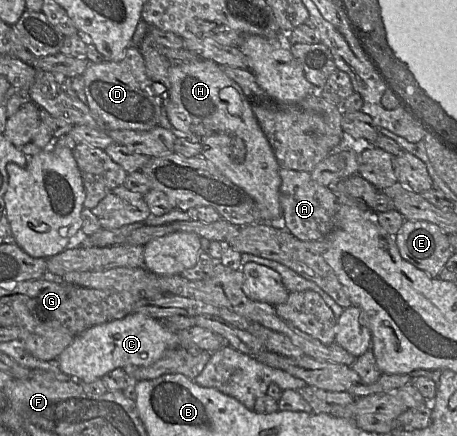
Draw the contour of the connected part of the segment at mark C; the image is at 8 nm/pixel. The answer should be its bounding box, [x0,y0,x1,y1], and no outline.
[56,313,181,382]

